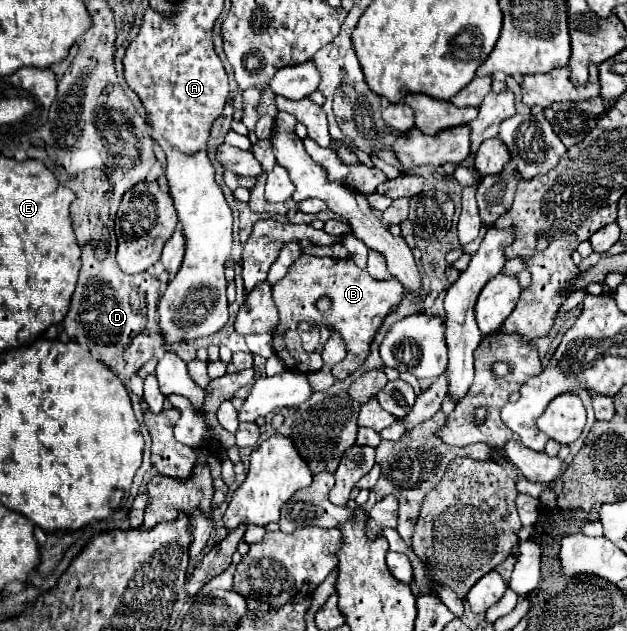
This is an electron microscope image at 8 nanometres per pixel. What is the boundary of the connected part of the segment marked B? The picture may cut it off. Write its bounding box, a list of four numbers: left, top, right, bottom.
[271,255,403,379]

